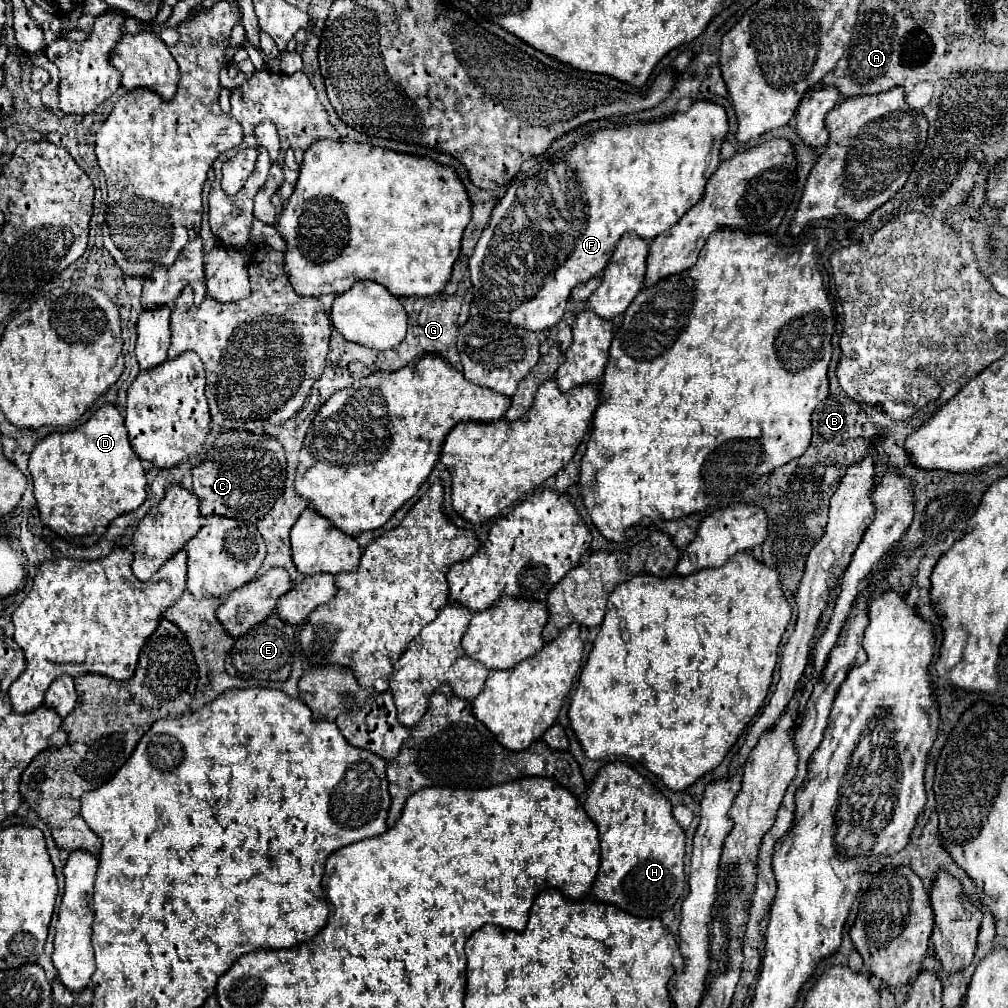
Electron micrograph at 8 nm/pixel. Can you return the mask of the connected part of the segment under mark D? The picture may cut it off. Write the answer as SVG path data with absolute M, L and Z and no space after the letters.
M104 402L84 424L70 432L42 438L30 456L30 474L40 520L56 534L80 544L94 544L110 520L136 510L146 500L146 472L134 454L120 410Z

